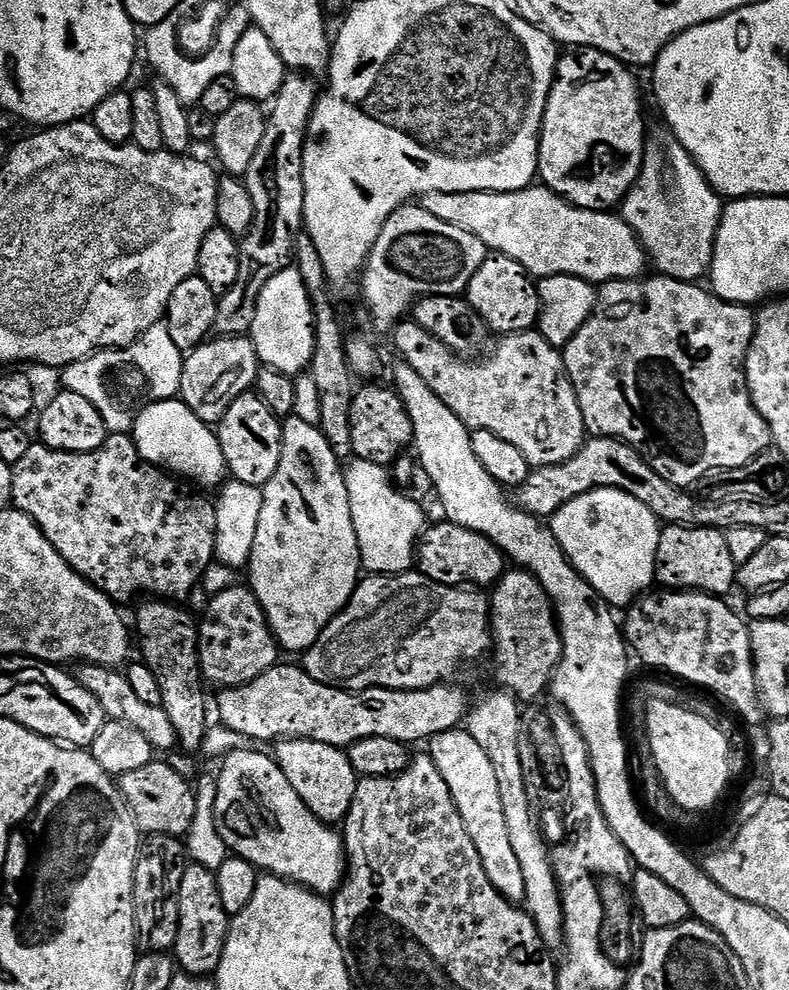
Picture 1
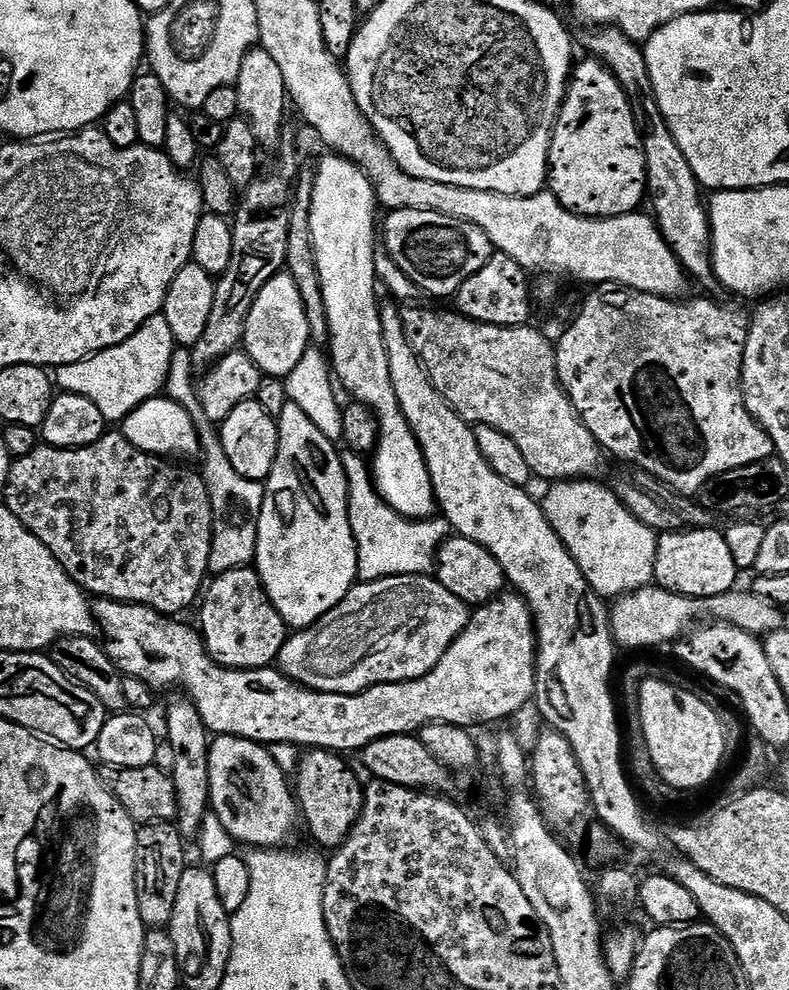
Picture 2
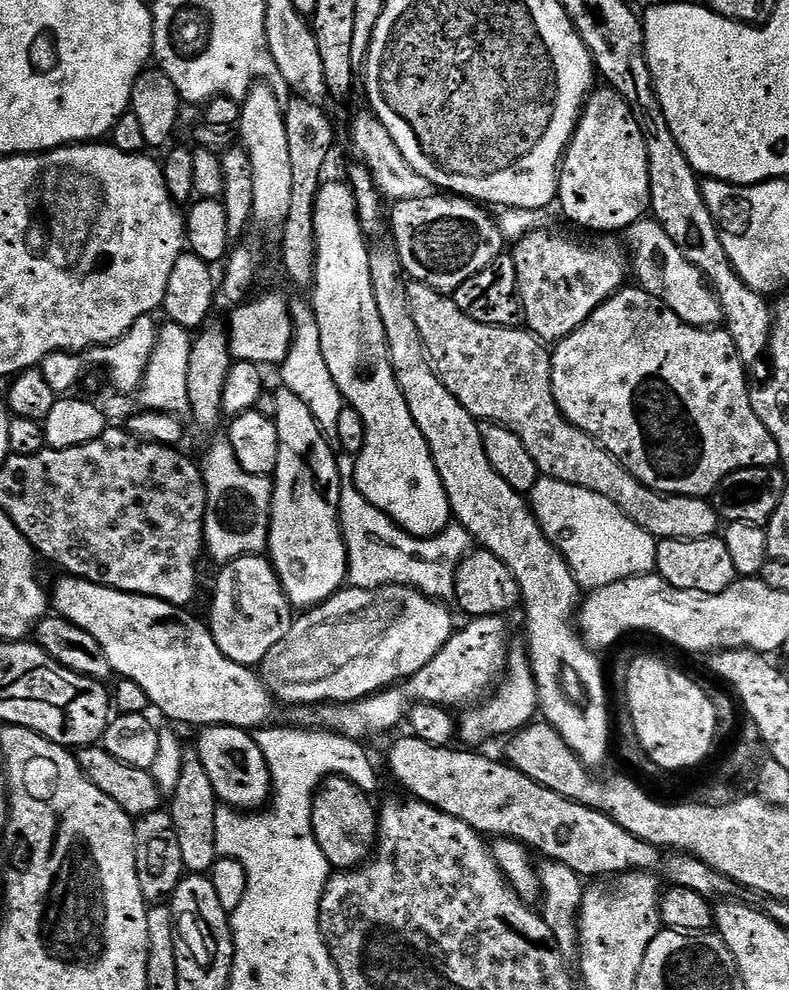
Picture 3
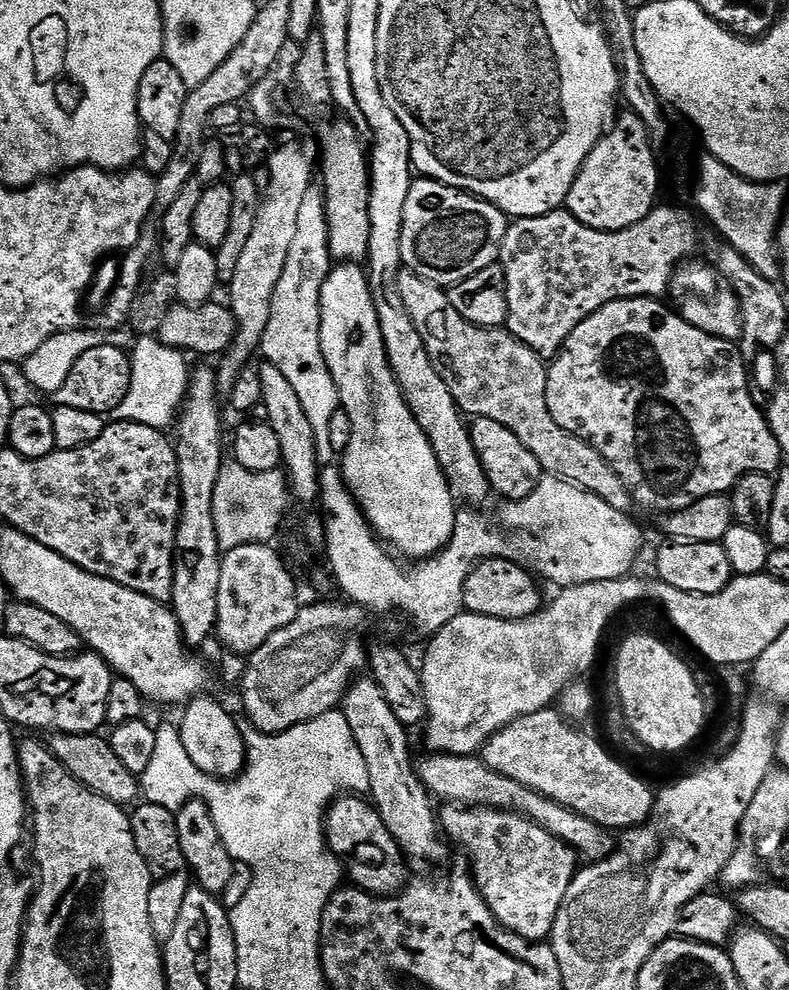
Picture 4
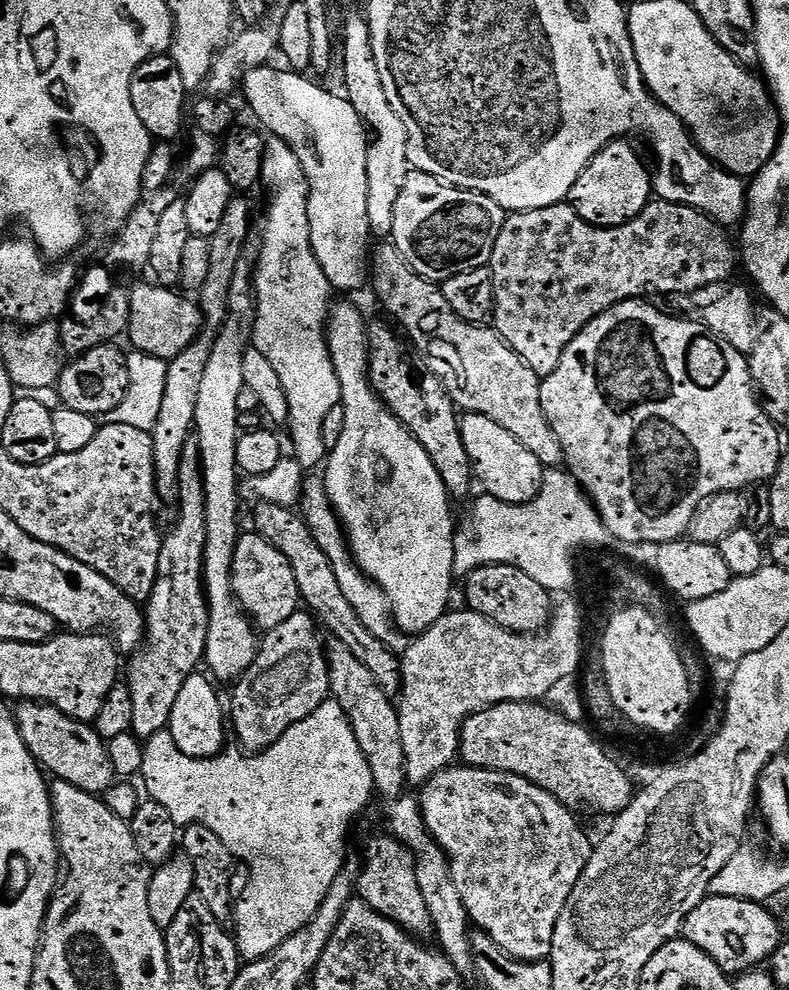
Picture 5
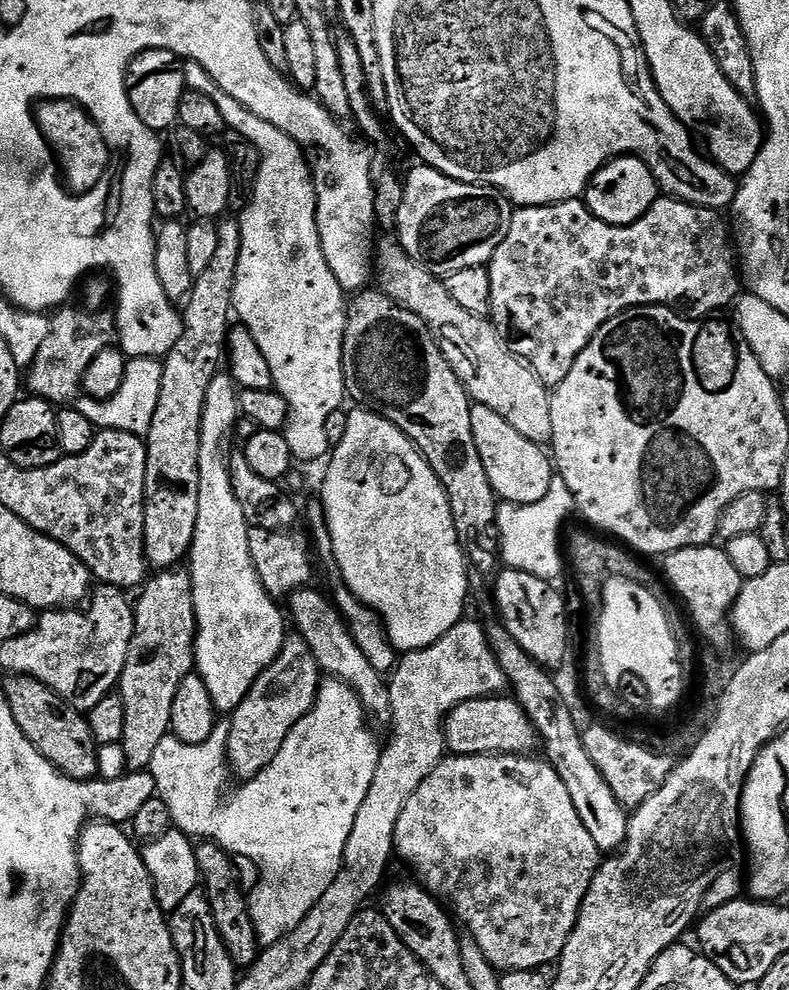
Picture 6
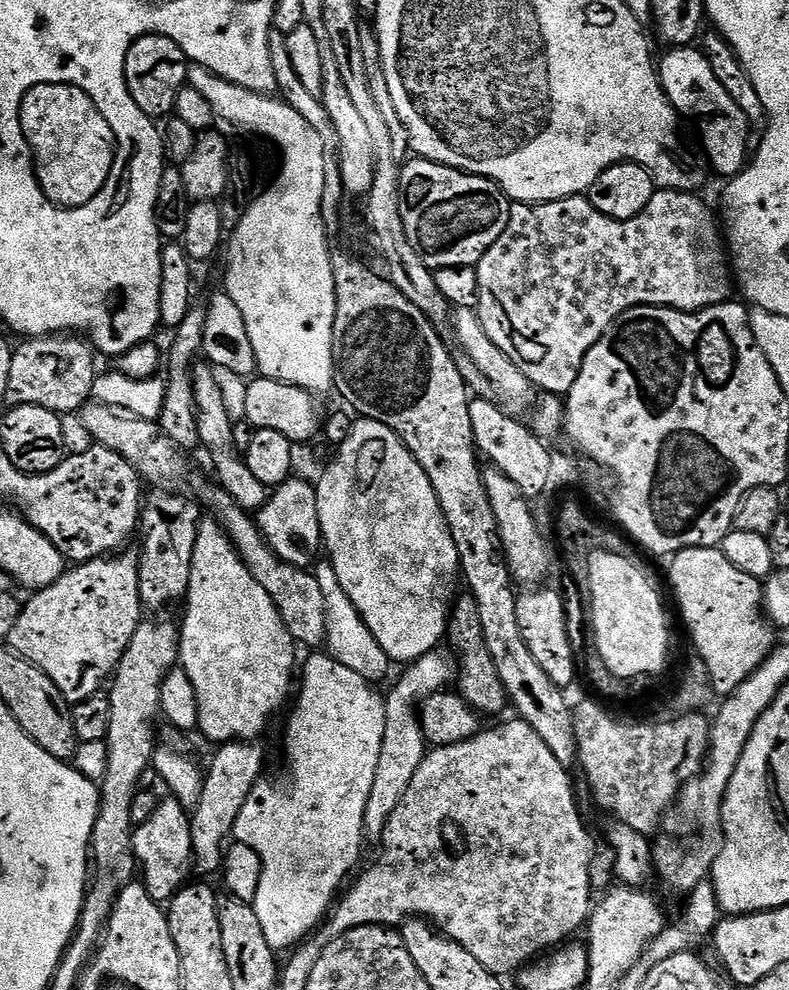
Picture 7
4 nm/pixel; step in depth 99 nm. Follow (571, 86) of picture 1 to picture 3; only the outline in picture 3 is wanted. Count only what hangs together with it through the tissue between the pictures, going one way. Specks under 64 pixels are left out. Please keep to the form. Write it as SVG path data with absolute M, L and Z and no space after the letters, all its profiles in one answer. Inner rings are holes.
M597 87L584 102L584 111L560 162L559 204L570 223L592 232L623 233L649 215L646 142L642 130L638 130L638 122L630 114L630 106L612 88Z

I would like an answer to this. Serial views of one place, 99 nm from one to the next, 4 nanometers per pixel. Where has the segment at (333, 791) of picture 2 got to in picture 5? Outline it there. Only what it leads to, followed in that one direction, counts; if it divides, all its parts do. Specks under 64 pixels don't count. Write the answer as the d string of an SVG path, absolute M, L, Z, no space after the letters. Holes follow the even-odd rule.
M391 834L376 836L368 844L363 856L358 885L359 899L387 920L393 920L413 938L426 938L433 935L430 909L422 898L422 889L418 886L416 859L408 847L398 842ZM365 856L365 857L364 857ZM368 859L368 861L366 860Z

